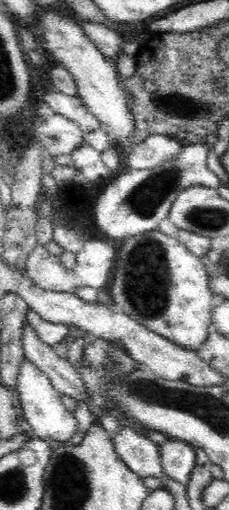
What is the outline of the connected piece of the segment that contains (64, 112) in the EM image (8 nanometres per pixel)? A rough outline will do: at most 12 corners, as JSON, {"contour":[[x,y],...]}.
{"contour":[[48,90],[50,113],[74,121],[84,134],[100,126],[78,95]]}

